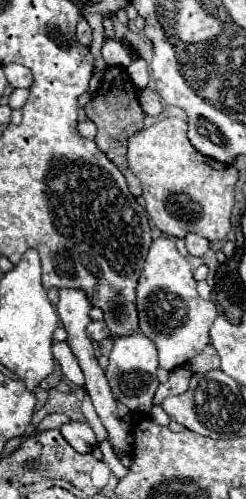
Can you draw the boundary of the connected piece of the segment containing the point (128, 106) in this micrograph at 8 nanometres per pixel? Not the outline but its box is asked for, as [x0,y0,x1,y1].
[84,68,146,196]

